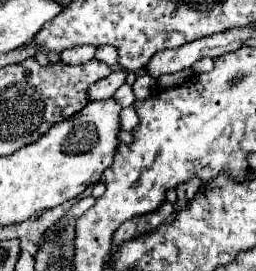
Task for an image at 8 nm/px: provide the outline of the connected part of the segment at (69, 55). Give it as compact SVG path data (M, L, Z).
M91 45L73 47L73 49L63 51L61 59L63 59L63 63L67 63L67 65L81 65L81 63L87 63L87 61L95 59L95 51L97 51L97 49L91 47Z

